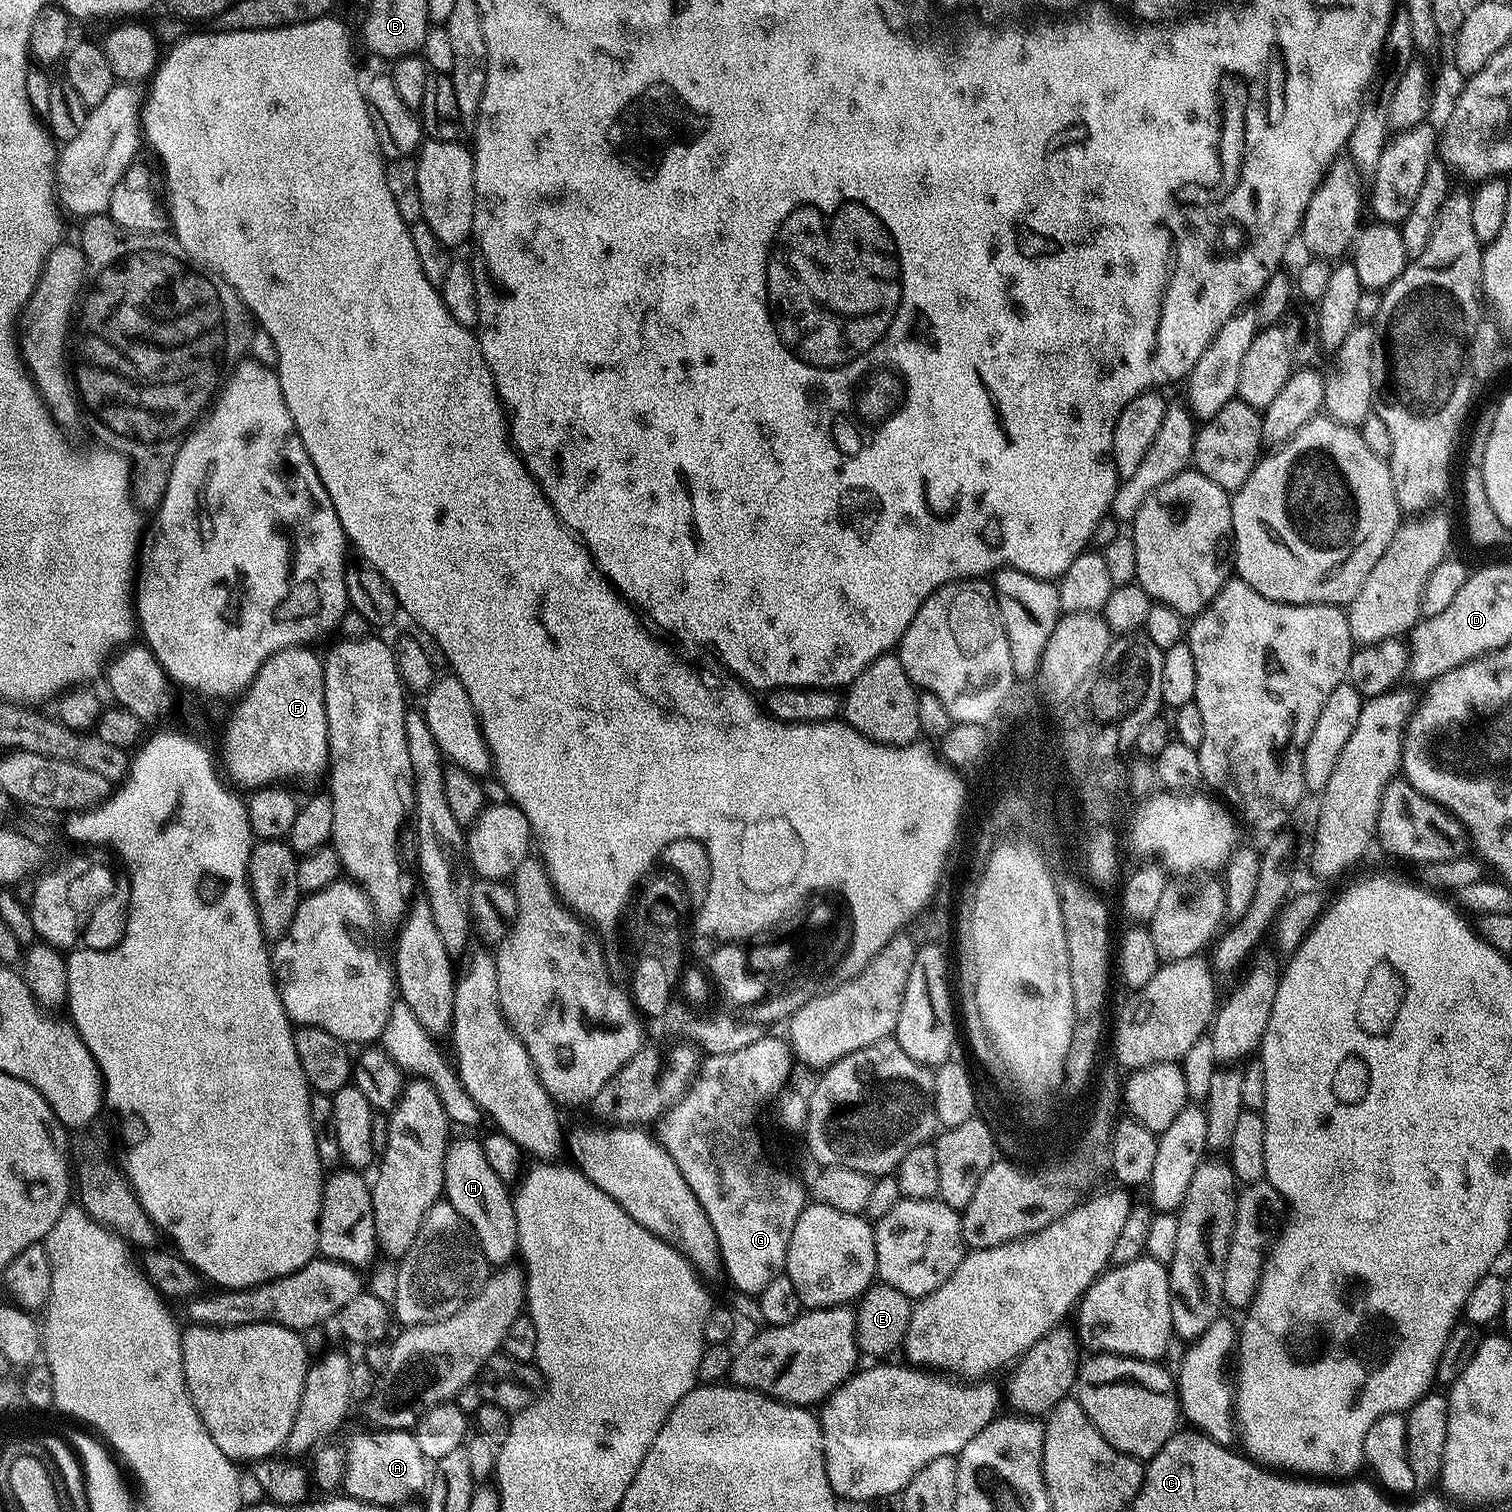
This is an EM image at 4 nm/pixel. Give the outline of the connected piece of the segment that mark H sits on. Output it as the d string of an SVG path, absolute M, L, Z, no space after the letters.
M464 1134L461 1140L453 1139L448 1145L444 1159L442 1196L450 1206L454 1206L454 1210L458 1210L458 1214L462 1214L462 1218L467 1222L476 1238L476 1245L482 1250L484 1259L488 1261L489 1265L503 1266L509 1263L518 1252L518 1222L512 1205L513 1193L506 1181L498 1178L498 1174L494 1174L494 1170L490 1170L490 1165L486 1163L486 1154L482 1154L480 1140L476 1138L471 1140L468 1136L471 1135Z

